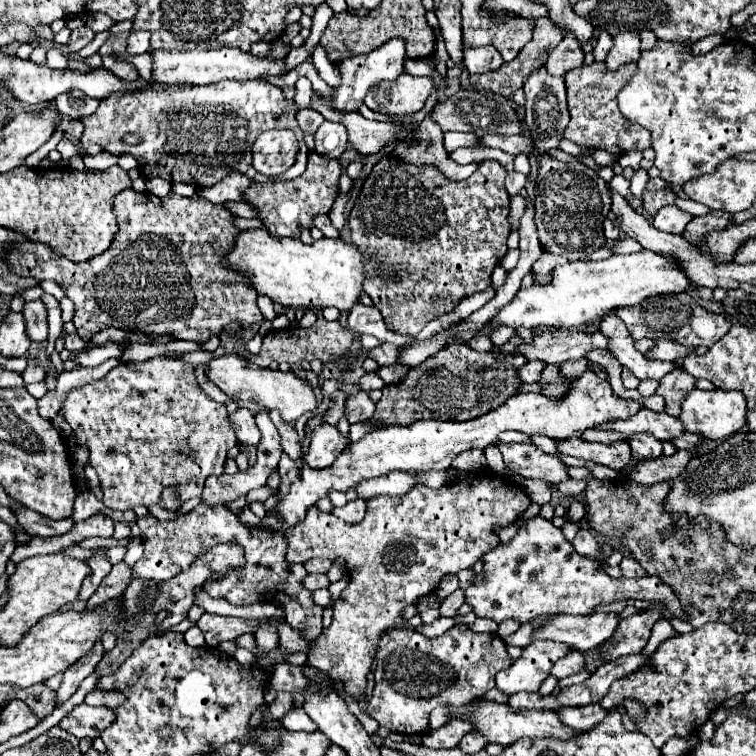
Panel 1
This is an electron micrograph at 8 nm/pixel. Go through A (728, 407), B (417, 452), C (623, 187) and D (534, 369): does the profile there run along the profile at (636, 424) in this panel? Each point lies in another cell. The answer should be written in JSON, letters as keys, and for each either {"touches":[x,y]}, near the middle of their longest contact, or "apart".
{"A":{"touches":[682,424]},"B":{"touches":[619,419]},"C":"apart","D":"apart"}

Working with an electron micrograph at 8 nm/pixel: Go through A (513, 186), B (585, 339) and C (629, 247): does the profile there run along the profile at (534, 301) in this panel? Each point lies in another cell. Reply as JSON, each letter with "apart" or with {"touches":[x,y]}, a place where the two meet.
{"A":"apart","B":{"touches":[566,328]},"C":{"touches":[628,254]}}

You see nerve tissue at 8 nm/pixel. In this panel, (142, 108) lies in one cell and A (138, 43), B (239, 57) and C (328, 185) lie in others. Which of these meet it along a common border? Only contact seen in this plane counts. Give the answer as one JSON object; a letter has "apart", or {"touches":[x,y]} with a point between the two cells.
{"A":"apart","B":{"touches":[211,83]},"C":{"touches":[267,181]}}

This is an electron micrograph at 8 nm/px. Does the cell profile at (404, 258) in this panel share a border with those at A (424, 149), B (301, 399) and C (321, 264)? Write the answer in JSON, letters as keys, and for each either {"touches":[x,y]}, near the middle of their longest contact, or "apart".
{"A":{"touches":[434,164]},"B":"apart","C":{"touches":[362,250]}}

